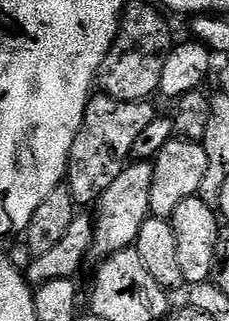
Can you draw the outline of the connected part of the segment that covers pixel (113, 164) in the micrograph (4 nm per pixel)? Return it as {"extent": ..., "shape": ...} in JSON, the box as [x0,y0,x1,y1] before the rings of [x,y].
{"extent":[66,94,154,206],"shape":[[[103,94],[93,95],[89,99],[84,108],[84,121],[74,138],[74,146],[70,146],[68,155],[66,187],[77,206],[95,205],[99,201],[100,195],[106,190],[106,186],[110,186],[110,182],[114,182],[114,178],[118,178],[118,174],[122,174],[126,161],[132,155],[134,141],[142,134],[142,130],[146,130],[146,126],[150,126],[150,122],[154,118],[154,111],[152,112],[150,105],[151,103],[138,100],[116,100],[113,96]]]}

